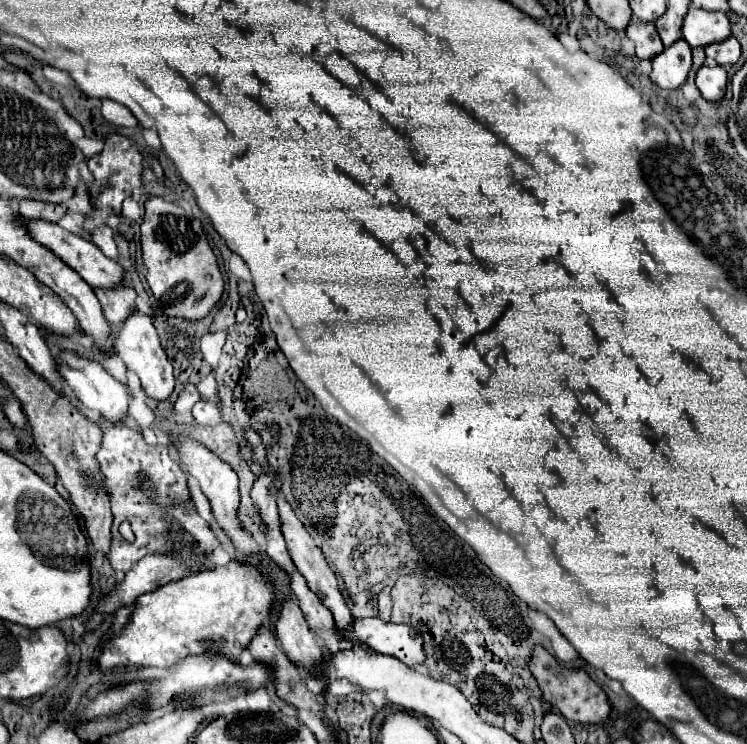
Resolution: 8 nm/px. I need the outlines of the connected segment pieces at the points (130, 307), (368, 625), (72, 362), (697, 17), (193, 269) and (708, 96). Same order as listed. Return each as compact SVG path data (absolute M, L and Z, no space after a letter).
M132 287L128 289L110 289L110 291L96 291L96 297L104 309L104 317L106 321L120 329L124 325L124 321L132 315L132 311L136 309L136 291Z
M370 617L356 619L352 633L344 629L342 633L346 637L352 637L354 645L358 645L358 641L364 641L374 651L382 655L392 655L410 667L418 667L426 661L422 631L412 625L384 623L378 617Z
M62 351L58 355L58 359L60 359L60 365L58 365L60 375L66 379L66 385L74 391L76 399L80 399L86 407L100 411L100 415L114 425L120 423L126 417L128 405L130 405L130 393L128 393L128 387L122 381L118 381L110 373L106 373L102 365L88 361L84 357L78 357L72 351Z
M690 9L686 13L682 35L690 43L690 47L706 47L712 43L720 43L730 37L730 21L722 11L704 11Z
M150 197L146 201L140 243L142 259L148 267L146 281L162 313L190 321L204 319L222 299L224 277L200 223L196 225L196 221L190 219L182 207L164 201L162 197Z
M702 65L696 75L696 85L706 101L722 101L726 97L726 85L728 75L726 69L720 69L720 65Z

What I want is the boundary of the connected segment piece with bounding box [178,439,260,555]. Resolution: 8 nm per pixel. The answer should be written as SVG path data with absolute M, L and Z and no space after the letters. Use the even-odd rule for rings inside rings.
M182 439L180 445L178 445L178 449L180 449L182 463L188 467L188 473L198 479L198 483L202 487L202 493L208 497L208 501L212 505L214 517L218 519L220 527L228 533L228 537L232 539L232 543L236 545L236 549L242 551L242 553L248 553L248 555L260 553L260 545L254 541L254 537L250 533L246 533L240 527L238 517L236 517L236 509L238 509L238 503L240 503L240 493L238 493L238 477L232 471L232 467L226 465L224 461L220 461L212 451L208 451L204 445L196 443L194 439Z

